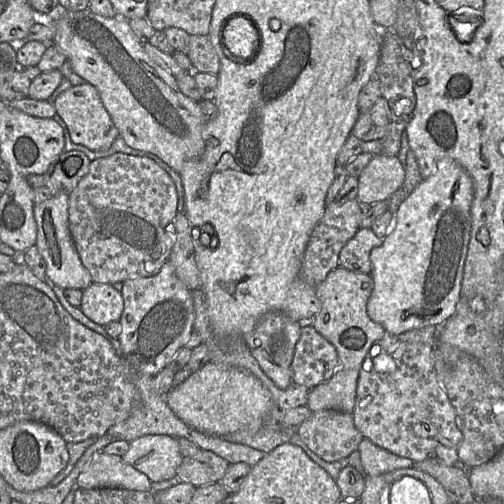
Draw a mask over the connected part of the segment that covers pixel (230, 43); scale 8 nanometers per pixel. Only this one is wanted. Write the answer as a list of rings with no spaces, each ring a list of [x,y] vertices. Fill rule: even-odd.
[[[235,16],[224,26],[223,40],[229,52],[241,59],[250,60],[257,53],[260,37],[252,21],[246,17]]]

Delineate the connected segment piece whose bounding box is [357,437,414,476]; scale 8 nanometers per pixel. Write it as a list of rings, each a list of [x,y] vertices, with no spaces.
[[[365,437],[357,450],[367,476],[379,476],[393,470],[414,467],[411,459],[395,455]]]

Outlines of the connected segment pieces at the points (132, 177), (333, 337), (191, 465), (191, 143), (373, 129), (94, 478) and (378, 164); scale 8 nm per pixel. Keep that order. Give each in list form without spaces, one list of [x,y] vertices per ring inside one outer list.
[[[123,153],[91,161],[88,173],[69,194],[68,221],[74,245],[92,282],[115,284],[156,275],[174,245],[174,220],[178,194],[170,175],[154,160]]]
[[[343,267],[332,270],[326,279],[316,287],[321,301],[320,312],[312,319],[314,328],[336,348],[339,366],[326,382],[312,388],[306,406],[313,412],[335,410],[353,413],[356,390],[362,363],[370,349],[382,340],[387,332],[382,325],[373,321],[367,313],[367,303],[374,288],[370,274],[353,272]]]
[[[200,450],[194,457],[183,457],[177,470],[177,481],[194,487],[218,482],[226,473],[229,463],[208,450]]]
[[[62,7],[46,17],[52,17],[55,25],[52,43],[66,55],[73,71],[97,89],[103,105],[128,146],[156,155],[177,172],[182,170],[186,162],[201,157],[205,150],[206,120],[199,102],[185,96],[178,87],[176,77],[149,57],[127,19],[104,17],[88,8],[67,11]]]
[[[381,96],[369,110],[359,113],[351,134],[362,141],[382,139],[387,133],[389,113],[388,101]]]
[[[95,452],[77,478],[80,488],[123,488],[139,491],[150,491],[152,482],[142,472],[123,461],[122,456]]]
[[[375,154],[359,177],[357,199],[373,205],[388,200],[404,184],[405,170],[397,156]]]

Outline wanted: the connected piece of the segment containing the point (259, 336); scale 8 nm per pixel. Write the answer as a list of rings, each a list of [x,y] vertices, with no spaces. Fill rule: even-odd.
[[[272,311],[259,319],[254,329],[244,335],[244,343],[265,374],[281,389],[293,383],[292,362],[302,324],[280,311]]]

